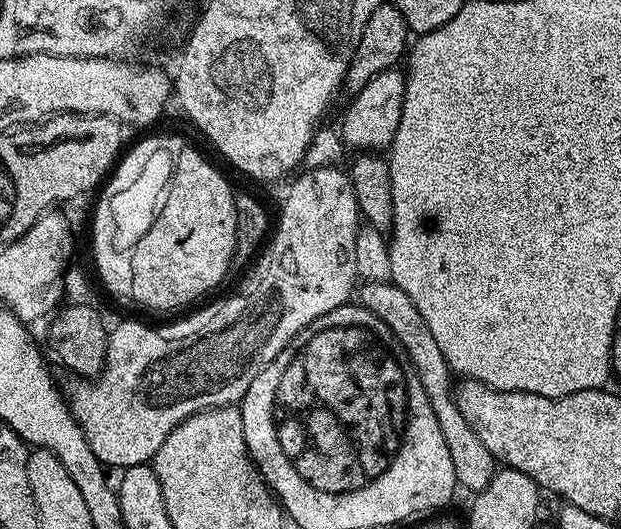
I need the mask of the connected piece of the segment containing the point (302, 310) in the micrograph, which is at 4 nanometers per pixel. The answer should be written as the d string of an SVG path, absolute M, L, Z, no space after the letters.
M337 165L326 167L316 167L314 169L303 169L302 175L290 186L290 191L286 194L286 199L282 202L282 211L276 214L276 225L272 230L272 237L268 242L266 254L266 267L263 268L263 278L255 284L254 290L247 294L238 294L235 298L230 298L203 326L195 328L191 334L182 334L179 338L165 338L162 334L157 334L150 326L145 326L142 322L122 322L118 327L109 331L106 340L106 363L102 366L102 372L93 380L74 380L68 390L68 405L74 418L80 424L92 452L102 463L103 467L118 466L125 468L128 466L144 466L153 459L155 452L168 440L172 428L180 425L188 416L199 414L202 410L211 410L217 406L233 406L241 403L242 397L248 392L252 380L266 367L286 345L295 338L312 320L332 312L336 308L347 305L351 301L356 290L356 283L359 281L356 272L356 232L360 225L360 215L356 202L356 194L353 192L351 177L345 169L340 169Z

